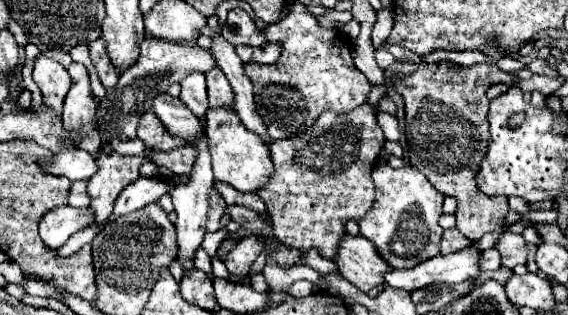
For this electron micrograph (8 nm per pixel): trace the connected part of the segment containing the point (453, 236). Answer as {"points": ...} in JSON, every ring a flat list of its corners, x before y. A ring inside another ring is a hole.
{"points":[[448,228,442,232,442,240,440,240,440,252,442,254,452,254,456,250,462,250,470,246,470,240,464,238,456,228]]}

